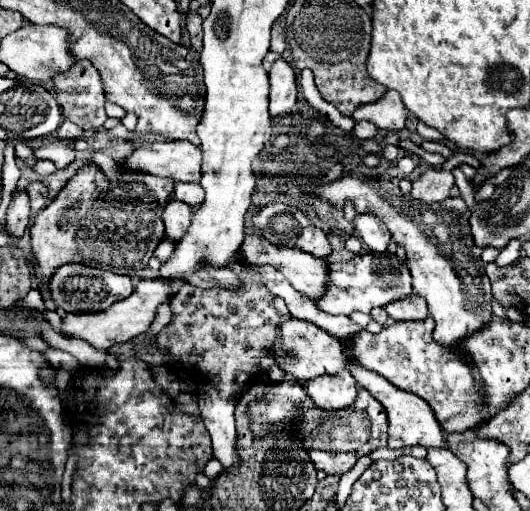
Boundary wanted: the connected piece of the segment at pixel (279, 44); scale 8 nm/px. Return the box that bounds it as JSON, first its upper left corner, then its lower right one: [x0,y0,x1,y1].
[270,22,288,54]

